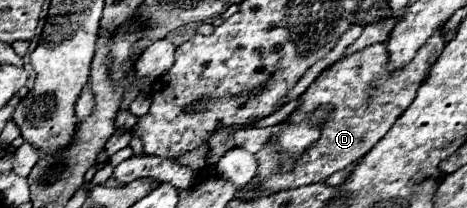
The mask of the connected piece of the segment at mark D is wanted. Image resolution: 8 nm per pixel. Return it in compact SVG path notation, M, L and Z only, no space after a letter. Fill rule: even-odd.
M438 30L428 40L428 44L424 44L418 50L418 56L404 70L394 72L392 76L386 72L386 68L388 68L386 44L366 46L364 50L330 66L326 72L322 72L310 84L306 94L302 94L300 108L288 118L288 124L300 124L302 120L308 120L316 108L330 104L334 110L328 114L328 120L324 122L320 140L302 154L296 168L288 174L278 172L278 152L274 150L274 146L266 144L266 148L262 148L256 154L258 176L250 184L262 180L264 190L282 192L282 190L290 190L290 188L298 188L298 186L306 186L306 184L324 182L336 170L342 170L348 164L362 158L392 128L394 120L398 120L398 116L414 102L416 90L418 90L426 70L440 56L442 48L444 48L444 40L442 40L442 32ZM370 84L374 84L376 88L370 88Z

